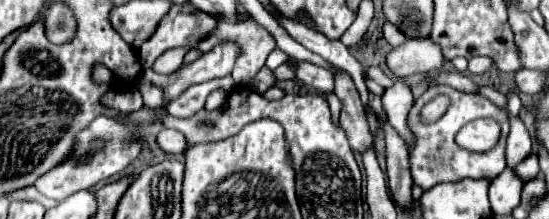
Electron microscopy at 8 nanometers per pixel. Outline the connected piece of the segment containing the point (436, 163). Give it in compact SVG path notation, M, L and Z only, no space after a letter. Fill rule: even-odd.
M434 86L428 88L412 106L410 114L408 114L408 128L416 134L416 146L410 150L410 164L412 164L412 178L414 182L422 188L428 190L434 184L440 182L454 182L454 180L462 180L462 178L496 178L504 168L506 168L506 158L504 158L504 146L506 146L506 136L508 136L508 118L506 112L500 110L498 106L494 106L490 100L476 96L476 94L466 94L460 90L454 90L450 86ZM436 96L448 96L450 98L450 106L446 110L446 114L436 120L436 122L422 122L420 112L422 108ZM476 118L492 118L498 122L500 126L500 140L498 144L488 150L488 152L470 152L462 146L458 146L454 142L456 132L466 126L468 122L476 120Z

